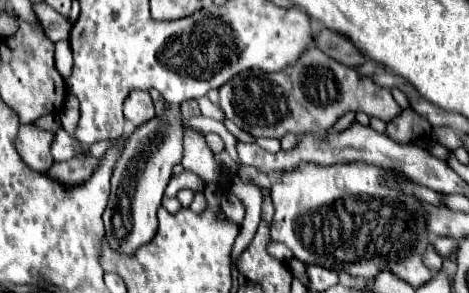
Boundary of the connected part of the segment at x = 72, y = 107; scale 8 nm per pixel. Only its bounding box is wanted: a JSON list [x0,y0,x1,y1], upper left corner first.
[59,95,79,137]

